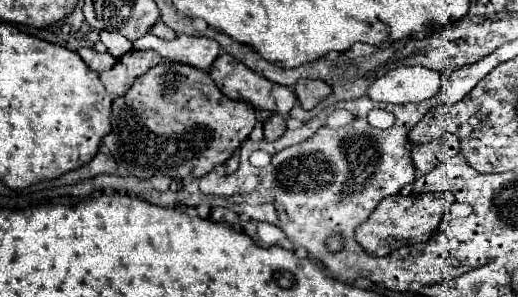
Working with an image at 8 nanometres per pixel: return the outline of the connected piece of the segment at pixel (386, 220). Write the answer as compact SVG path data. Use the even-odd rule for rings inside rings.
M412 193L408 197L404 195L392 195L388 199L382 199L378 203L378 207L374 209L374 213L356 229L356 241L360 243L360 247L374 257L386 257L388 253L404 247L404 245L414 245L414 243L426 243L436 231L442 215L450 209L454 197L450 193Z

